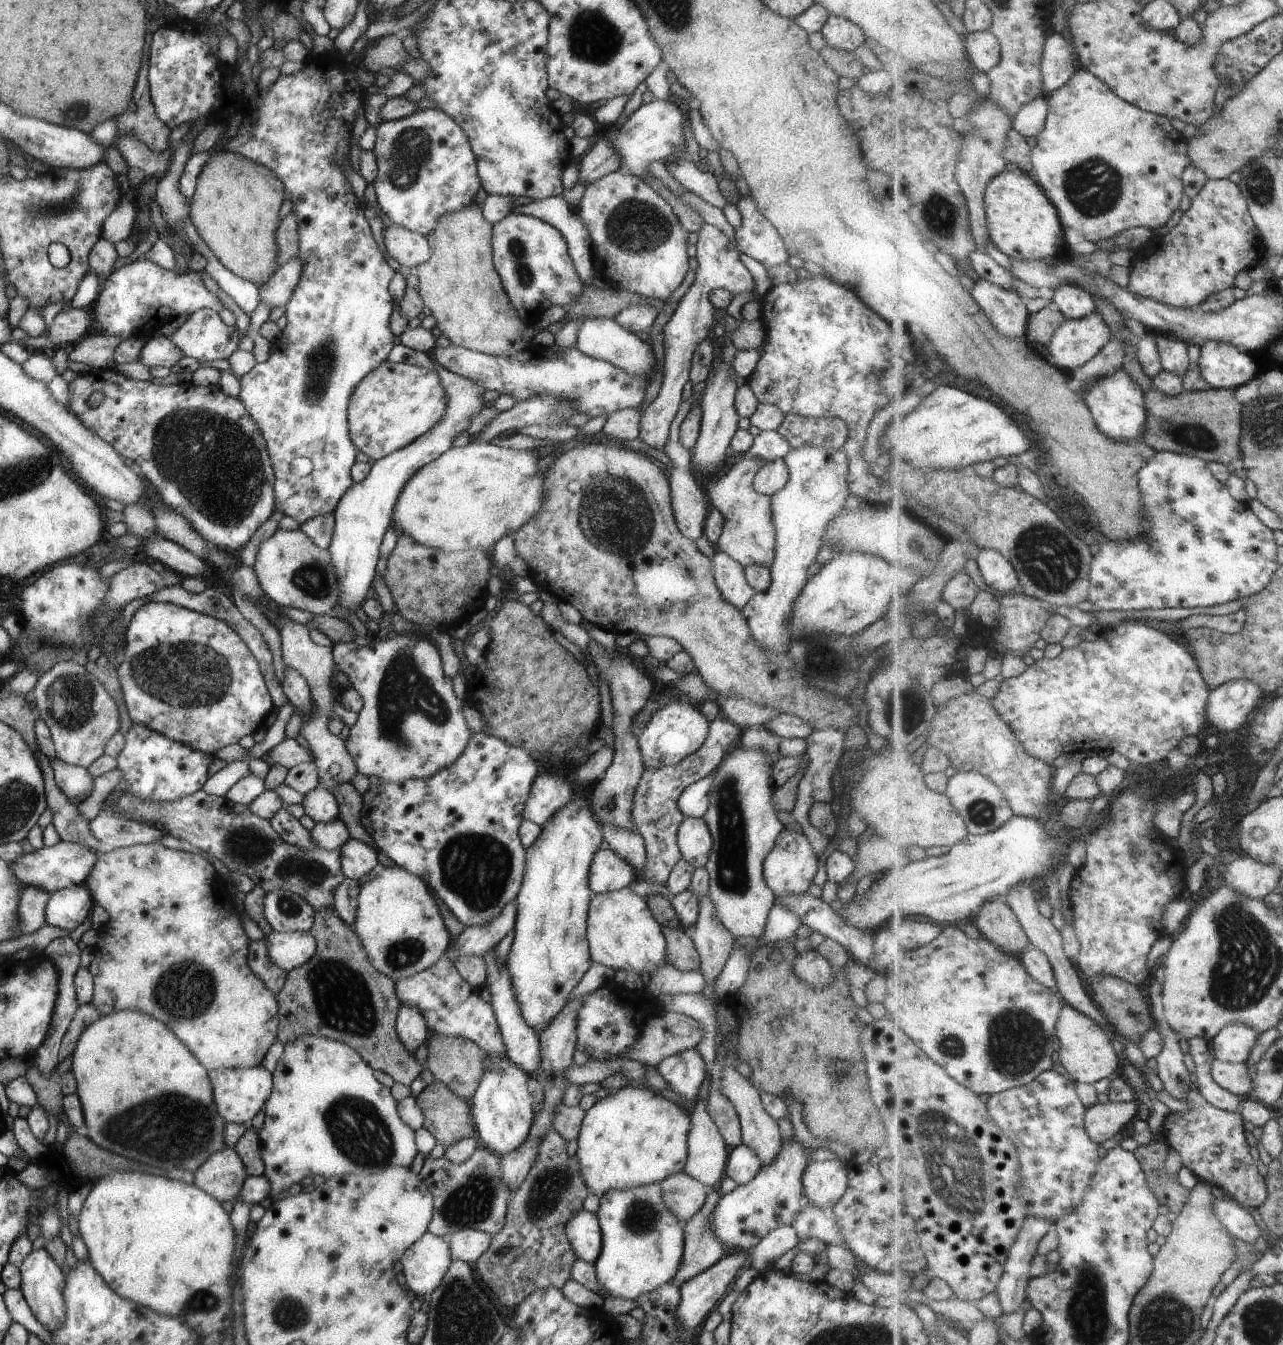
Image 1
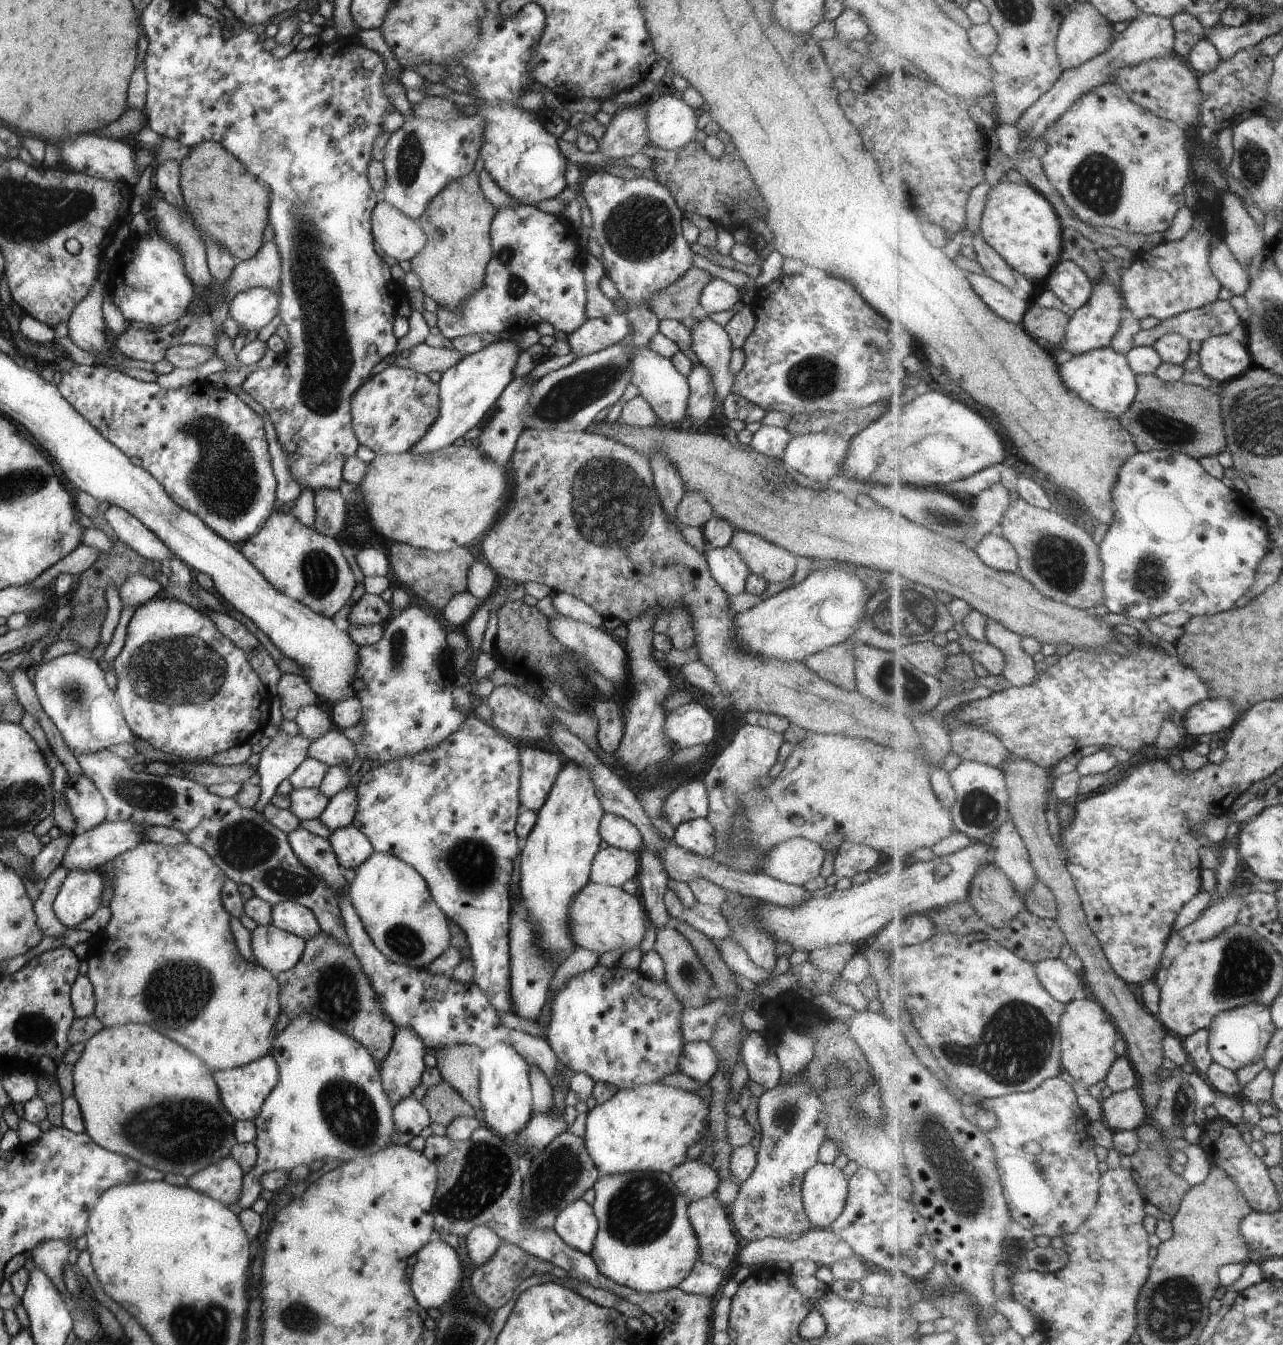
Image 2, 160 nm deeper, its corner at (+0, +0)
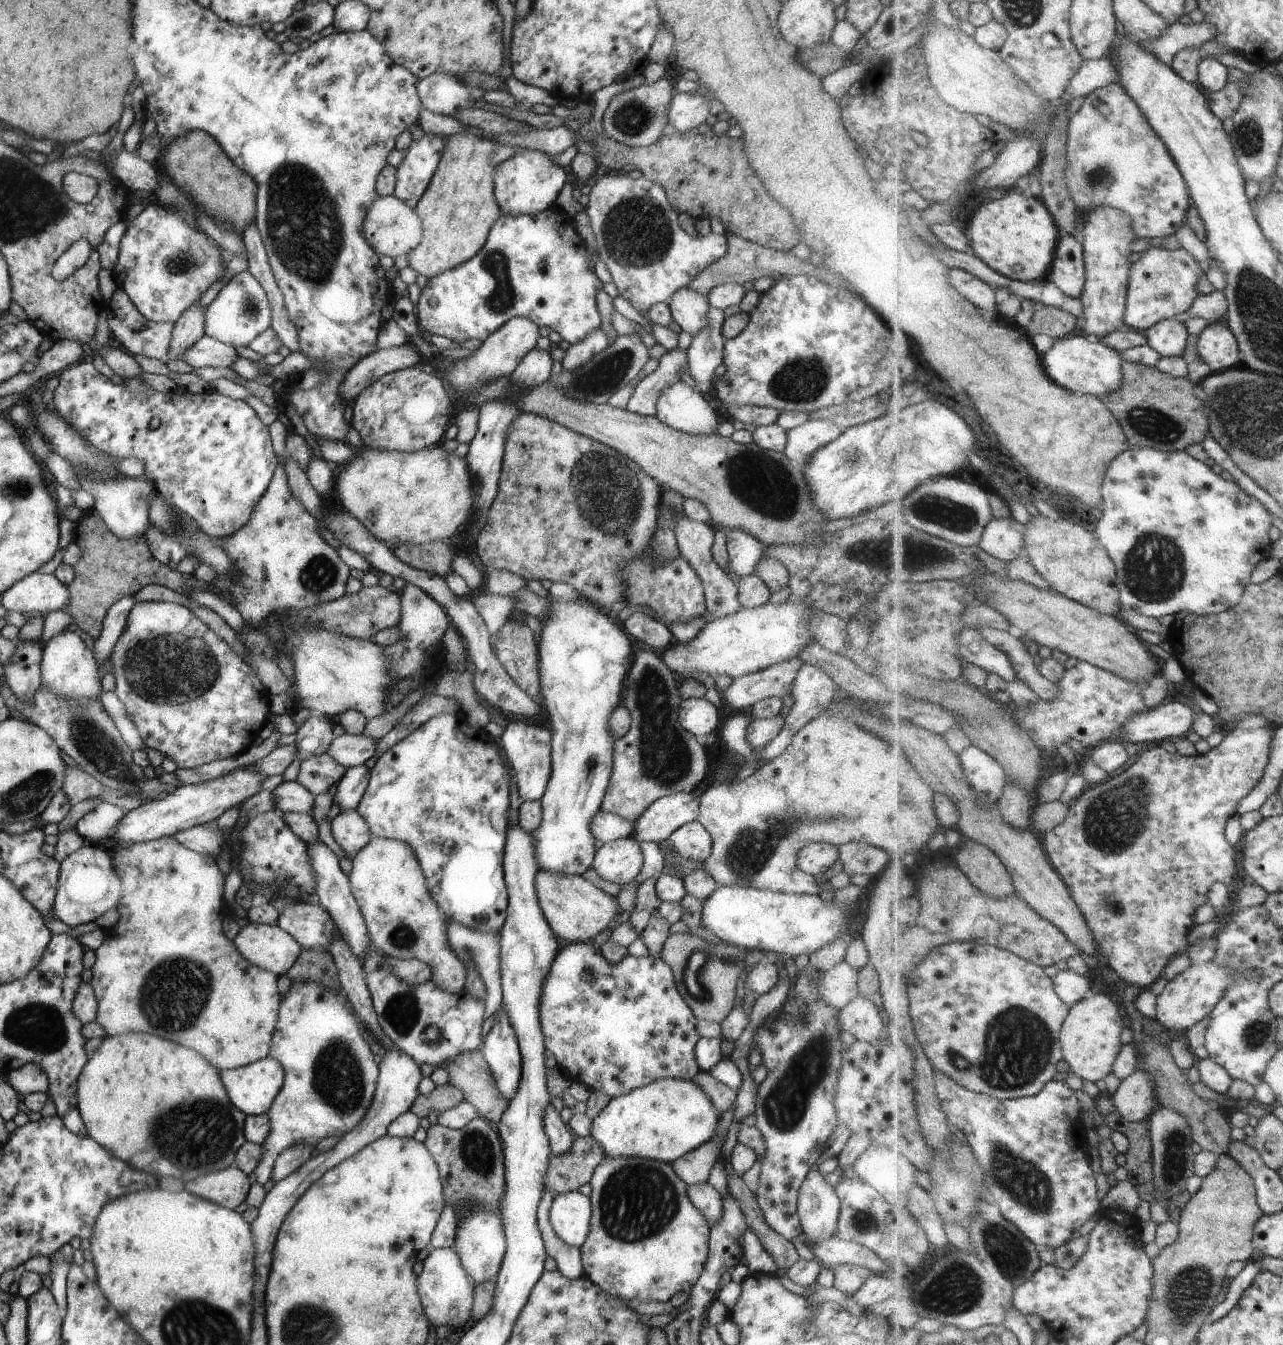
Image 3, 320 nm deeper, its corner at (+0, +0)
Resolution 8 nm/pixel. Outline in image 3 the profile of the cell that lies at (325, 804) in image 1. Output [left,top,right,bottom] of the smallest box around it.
[271,781,315,815]

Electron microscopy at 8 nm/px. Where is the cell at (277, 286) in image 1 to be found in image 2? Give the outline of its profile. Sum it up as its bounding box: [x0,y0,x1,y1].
[228,287,278,331]

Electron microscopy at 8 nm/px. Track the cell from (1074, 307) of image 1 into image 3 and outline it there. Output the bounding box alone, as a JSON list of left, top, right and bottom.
[1048,236,1087,298]

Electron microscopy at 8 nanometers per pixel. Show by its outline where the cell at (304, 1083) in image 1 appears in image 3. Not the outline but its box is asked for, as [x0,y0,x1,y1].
[247,982,378,1185]

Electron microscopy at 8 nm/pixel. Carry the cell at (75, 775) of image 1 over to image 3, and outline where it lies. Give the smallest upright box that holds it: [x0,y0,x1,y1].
[74,801,124,844]

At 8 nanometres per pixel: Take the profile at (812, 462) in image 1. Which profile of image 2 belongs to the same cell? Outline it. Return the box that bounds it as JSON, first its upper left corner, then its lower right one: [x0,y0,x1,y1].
[780,433,848,481]

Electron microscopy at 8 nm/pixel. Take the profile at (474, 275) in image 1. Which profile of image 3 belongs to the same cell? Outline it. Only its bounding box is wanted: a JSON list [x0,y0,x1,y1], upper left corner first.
[406,127,500,280]

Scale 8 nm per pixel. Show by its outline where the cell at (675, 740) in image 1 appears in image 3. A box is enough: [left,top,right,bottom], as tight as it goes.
[678,698,719,736]

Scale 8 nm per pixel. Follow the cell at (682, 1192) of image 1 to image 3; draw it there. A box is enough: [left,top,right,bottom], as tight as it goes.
[670,1106,734,1186]

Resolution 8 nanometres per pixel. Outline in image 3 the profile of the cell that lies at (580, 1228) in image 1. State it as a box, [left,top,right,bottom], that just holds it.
[548,1191,591,1246]

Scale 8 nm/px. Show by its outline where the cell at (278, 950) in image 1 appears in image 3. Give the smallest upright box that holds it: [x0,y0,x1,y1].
[232,923,301,977]

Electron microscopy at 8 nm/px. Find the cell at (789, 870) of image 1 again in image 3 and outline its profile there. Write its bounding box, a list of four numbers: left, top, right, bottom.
[796,842,838,877]

